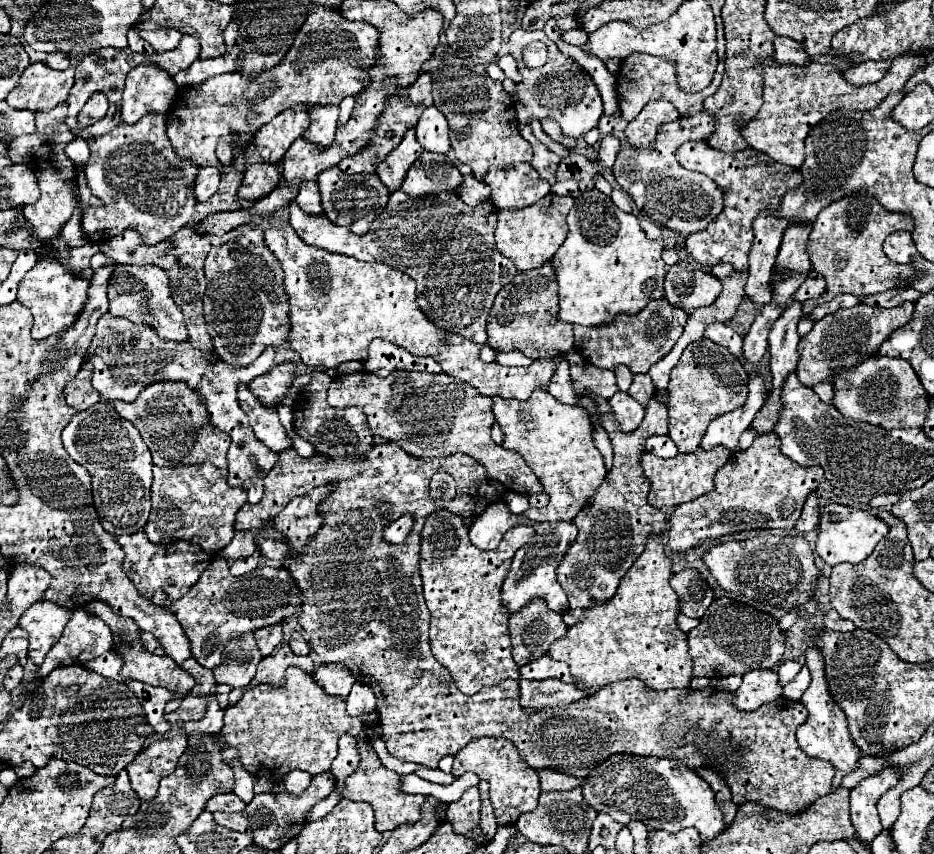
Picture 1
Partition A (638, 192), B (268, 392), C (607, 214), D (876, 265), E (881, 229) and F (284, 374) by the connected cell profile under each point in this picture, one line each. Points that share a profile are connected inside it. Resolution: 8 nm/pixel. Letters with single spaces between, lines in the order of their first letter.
A
B F
C
D E

